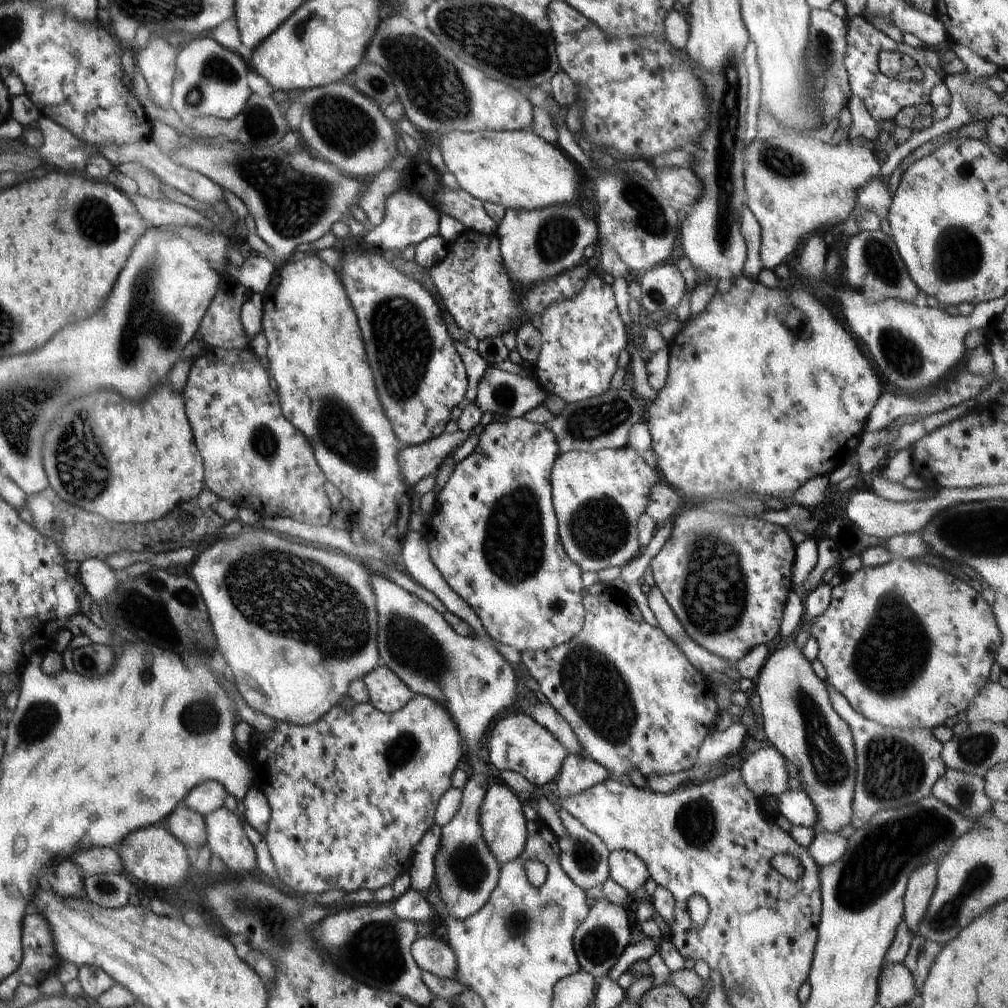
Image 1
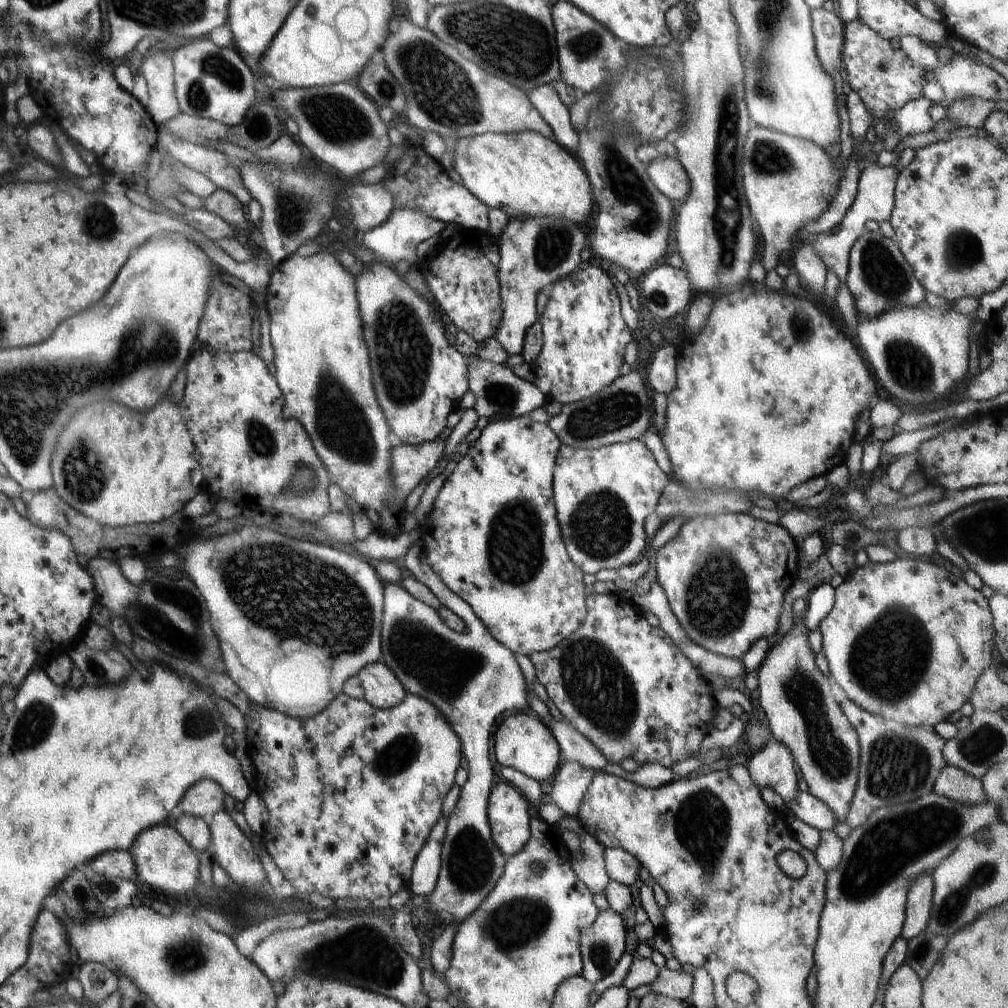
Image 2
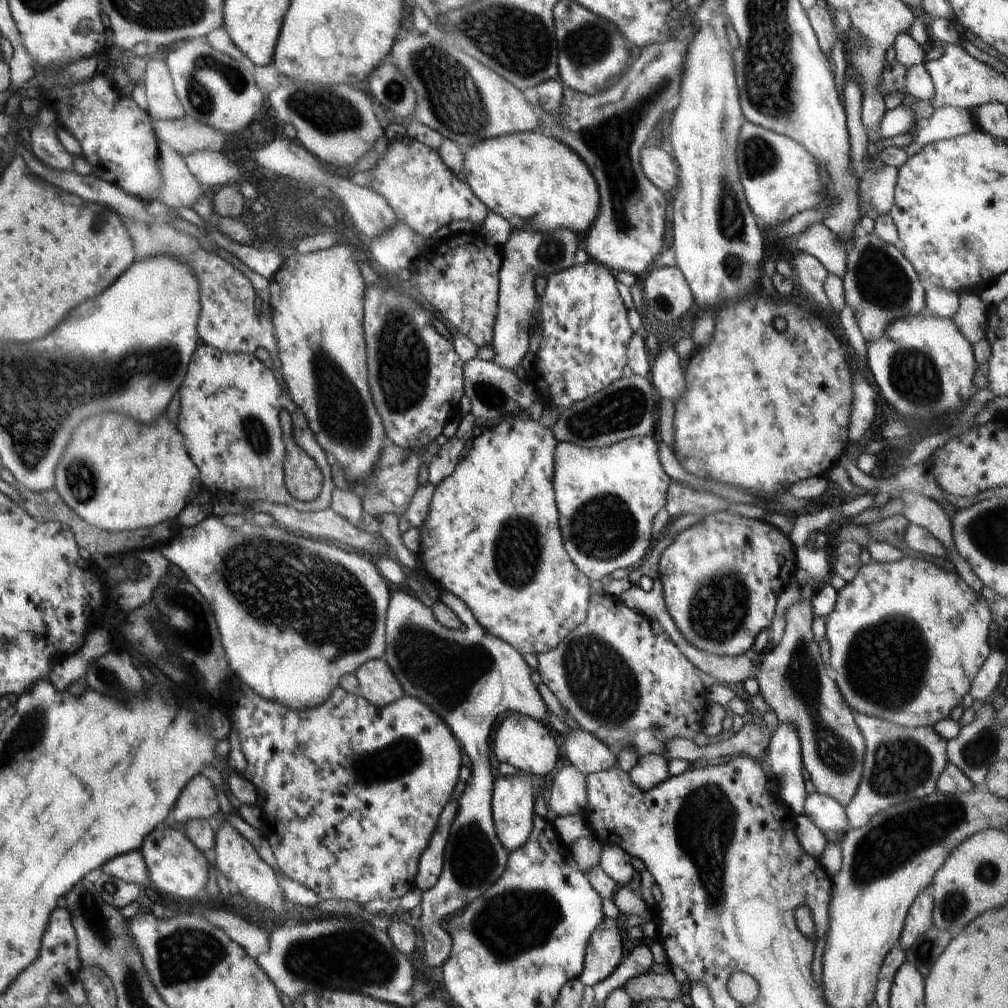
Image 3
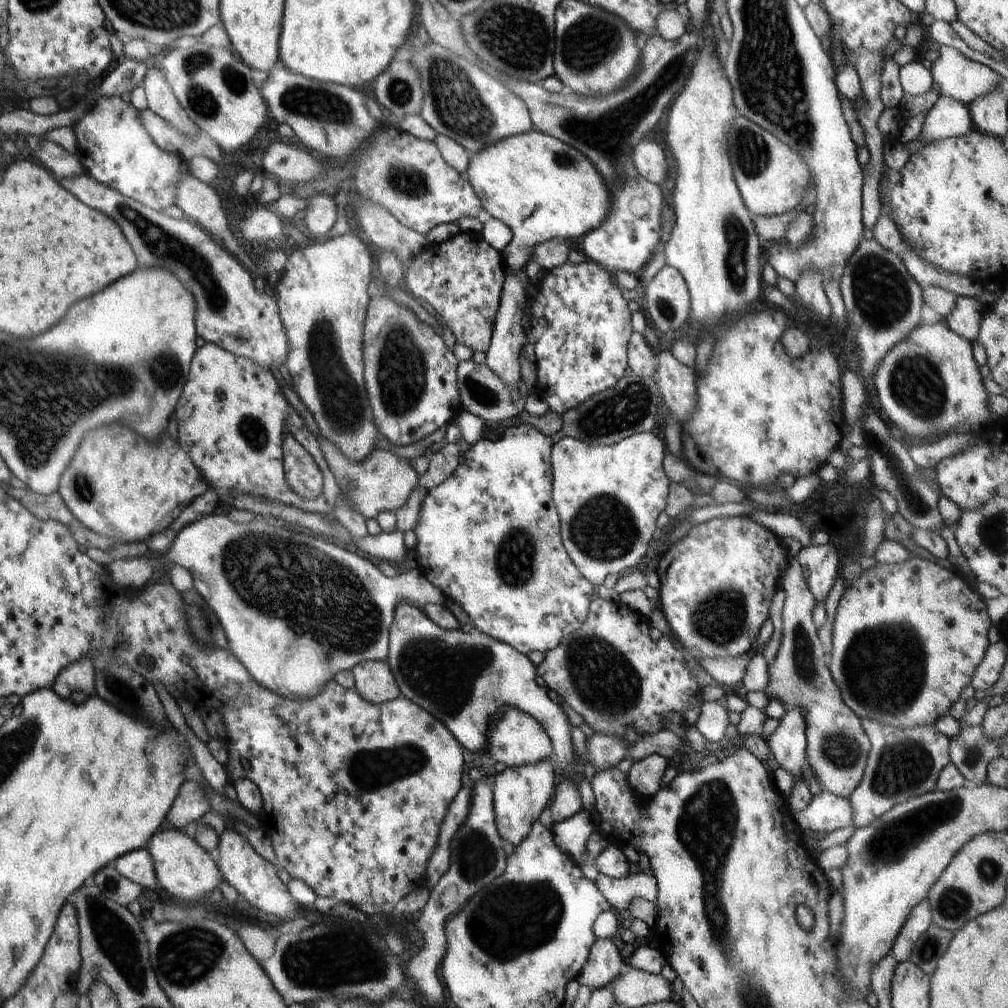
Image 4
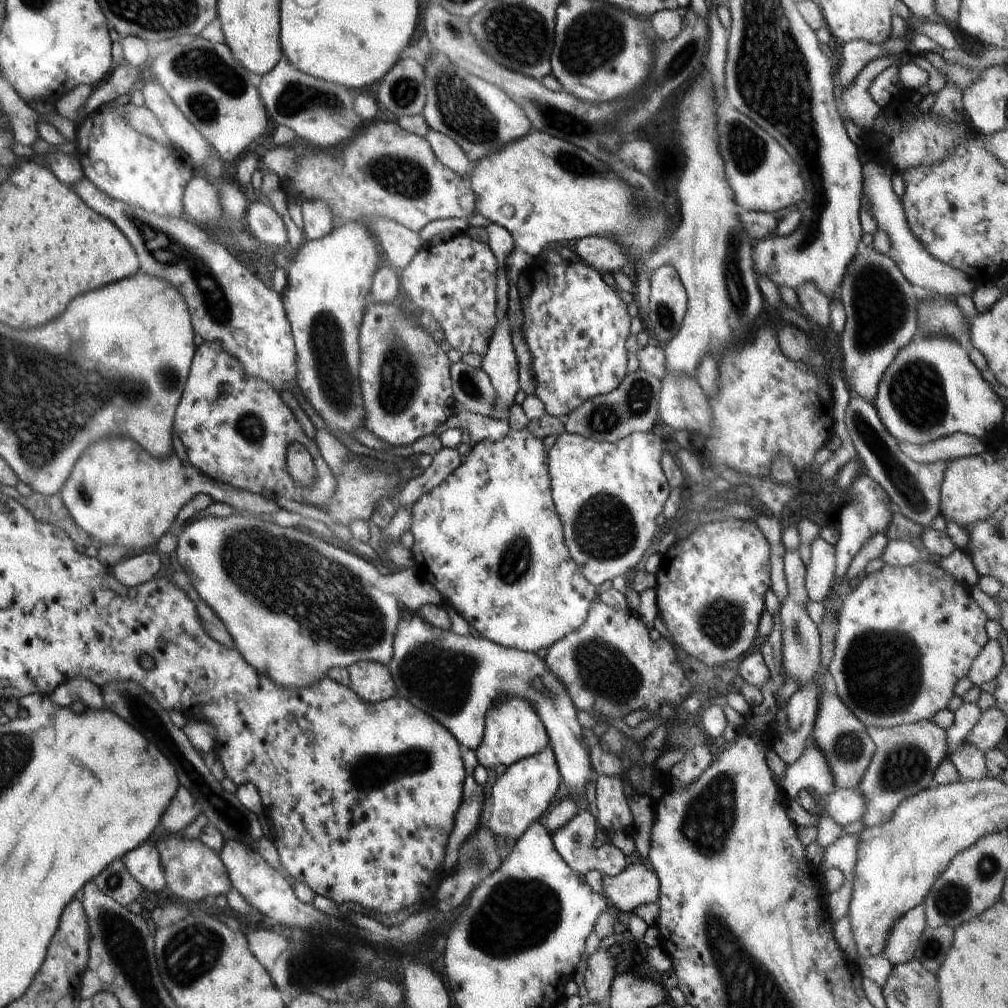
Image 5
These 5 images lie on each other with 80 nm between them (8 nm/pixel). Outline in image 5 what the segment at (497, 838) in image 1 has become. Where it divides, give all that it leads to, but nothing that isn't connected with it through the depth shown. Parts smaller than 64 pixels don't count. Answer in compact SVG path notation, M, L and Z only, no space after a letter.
M552 747L511 764L506 772L497 778L490 790L492 802L487 810L487 829L496 837L514 838L517 841L526 829L556 802L560 777Z

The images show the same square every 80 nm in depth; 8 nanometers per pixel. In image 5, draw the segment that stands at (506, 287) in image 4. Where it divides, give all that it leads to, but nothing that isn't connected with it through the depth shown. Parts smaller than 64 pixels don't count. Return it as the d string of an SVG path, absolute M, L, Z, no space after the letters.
M507 310L503 319L494 327L488 350L481 364L497 394L495 412L490 417L494 419L508 418L514 396L520 390L519 366L511 334L512 325Z

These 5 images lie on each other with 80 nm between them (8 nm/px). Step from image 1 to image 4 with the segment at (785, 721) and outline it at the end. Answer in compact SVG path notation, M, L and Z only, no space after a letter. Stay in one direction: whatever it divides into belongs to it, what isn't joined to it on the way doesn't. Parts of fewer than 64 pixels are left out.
M790 558L785 574L781 576L780 588L786 591L786 600L783 606L783 631L780 648L774 660L767 664L768 688L772 690L772 697L782 703L786 712L792 709L801 709L806 725L806 756L807 762L816 776L817 791L828 791L834 793L847 801L851 792L860 784L867 763L867 756L871 747L866 733L863 731L860 717L846 706L838 685L834 682L831 670L824 663L824 651L818 637L818 630L813 621L816 602L814 595L810 592L806 580L802 576L803 567L795 558Z

